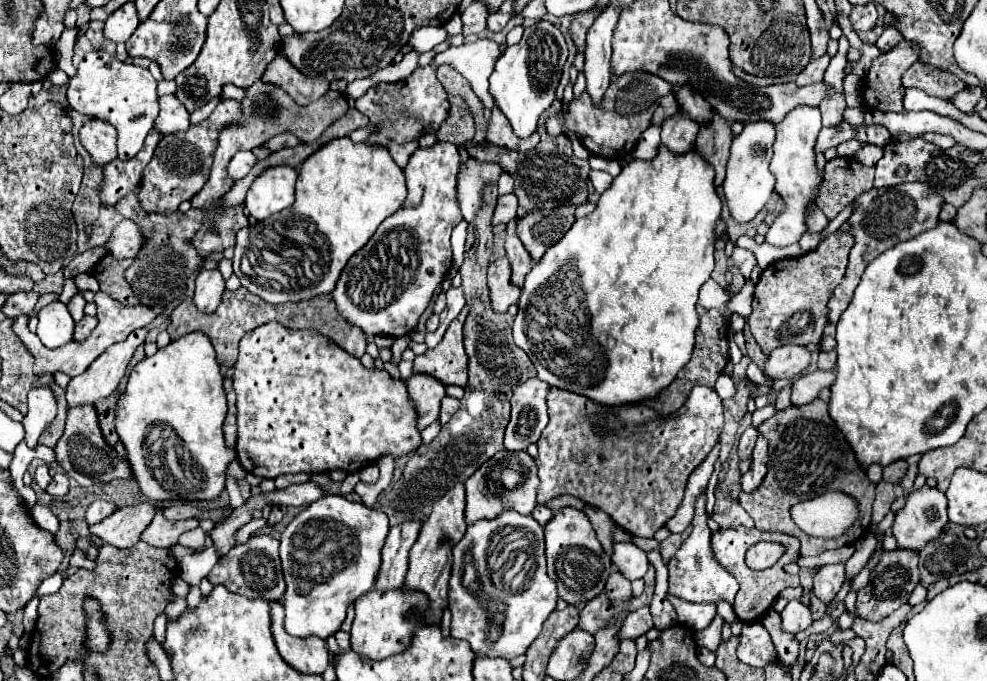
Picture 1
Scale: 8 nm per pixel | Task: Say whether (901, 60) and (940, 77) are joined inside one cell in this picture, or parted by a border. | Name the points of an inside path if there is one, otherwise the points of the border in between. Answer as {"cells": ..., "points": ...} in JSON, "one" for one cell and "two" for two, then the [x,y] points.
{"cells":"two","points":[[905,88],[905,86],[902,83],[901,76],[904,76],[905,72],[910,67],[912,67],[914,63],[917,63],[919,61]]}

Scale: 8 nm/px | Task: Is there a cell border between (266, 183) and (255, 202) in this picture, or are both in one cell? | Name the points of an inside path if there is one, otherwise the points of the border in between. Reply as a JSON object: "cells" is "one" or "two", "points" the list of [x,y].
{"cells":"one","points":[[266,196]]}

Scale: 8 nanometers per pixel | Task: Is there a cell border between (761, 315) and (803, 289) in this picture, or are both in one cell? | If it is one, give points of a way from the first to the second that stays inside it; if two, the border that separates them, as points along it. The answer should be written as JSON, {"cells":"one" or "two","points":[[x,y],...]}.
{"cells":"one","points":[[780,298]]}

